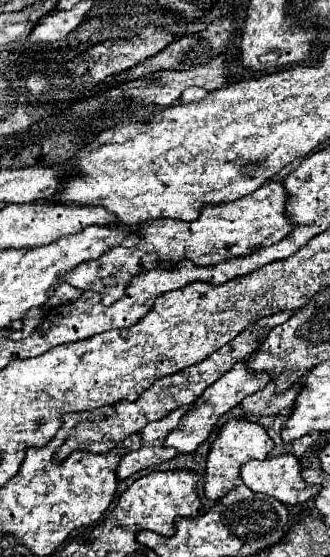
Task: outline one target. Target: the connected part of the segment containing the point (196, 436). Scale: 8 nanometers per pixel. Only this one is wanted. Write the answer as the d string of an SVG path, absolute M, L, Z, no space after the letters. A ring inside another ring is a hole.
M247 362L235 364L223 378L219 378L219 382L211 384L211 386L195 400L193 408L187 410L185 416L179 420L179 426L177 426L173 432L169 432L169 436L165 438L165 446L175 448L177 454L191 454L191 452L195 452L195 450L209 438L209 434L213 432L213 428L217 426L217 422L219 422L219 418L221 418L223 414L227 414L229 410L233 410L245 396L255 394L257 390L265 388L267 382L269 382L267 372L263 372L263 374L251 374L251 372L247 370Z

